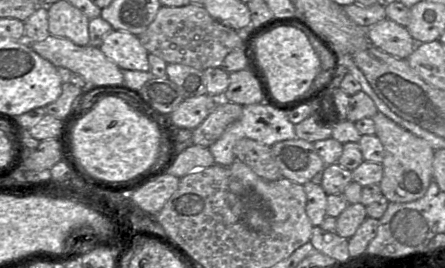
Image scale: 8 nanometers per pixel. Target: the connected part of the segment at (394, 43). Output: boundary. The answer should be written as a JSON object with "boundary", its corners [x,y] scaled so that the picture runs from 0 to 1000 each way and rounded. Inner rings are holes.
{"boundary":[[[872,67],[829,101],[825,138],[838,172],[901,220],[915,220],[935,172],[915,104]]]}

